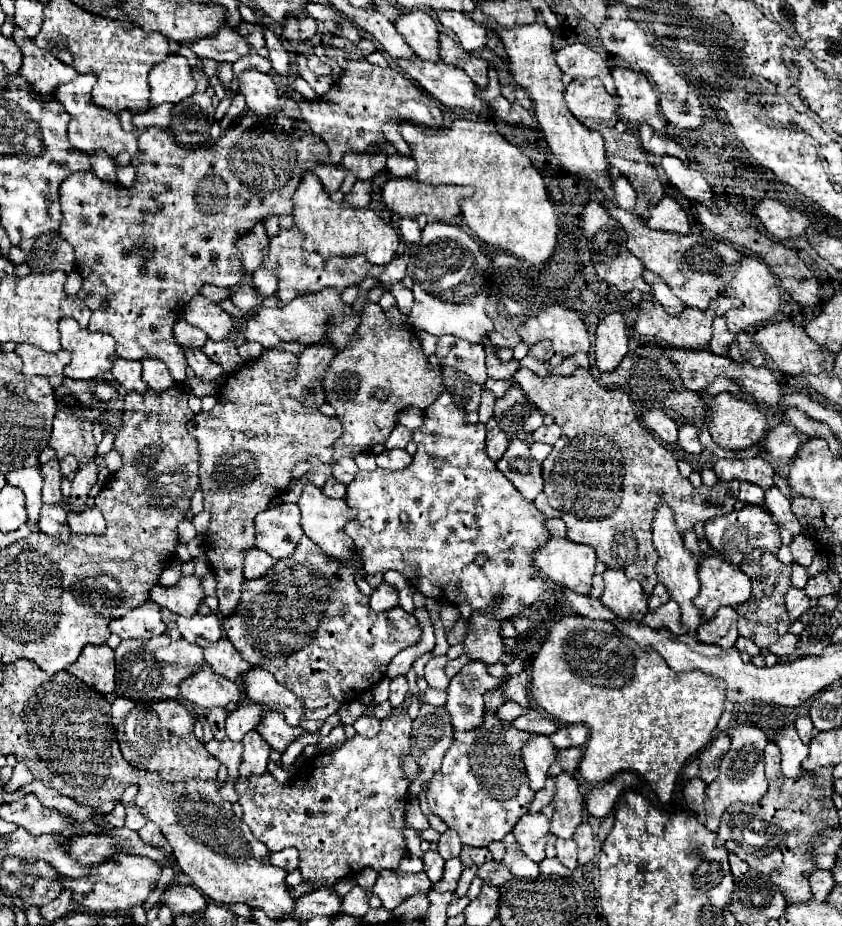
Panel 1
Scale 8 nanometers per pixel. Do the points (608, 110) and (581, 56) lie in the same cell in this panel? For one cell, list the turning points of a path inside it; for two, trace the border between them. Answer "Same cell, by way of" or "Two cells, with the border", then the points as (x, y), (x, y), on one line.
Two cells, with the border (568, 80), (579, 77), (599, 78), (604, 83), (606, 90), (612, 96), (617, 97)

